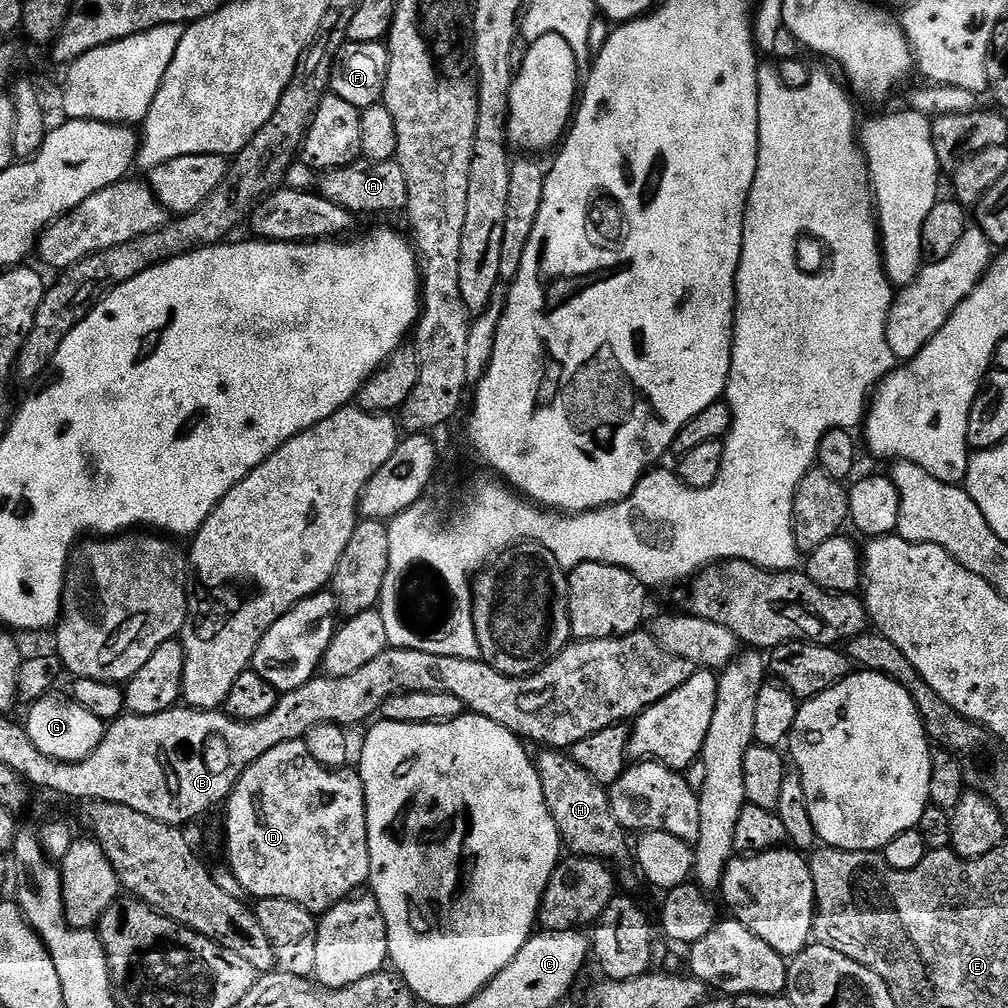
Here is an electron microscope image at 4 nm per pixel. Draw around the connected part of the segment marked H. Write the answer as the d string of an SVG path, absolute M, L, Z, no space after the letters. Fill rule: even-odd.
M544 750L541 753L540 757L535 757L534 763L542 782L548 812L558 826L563 847L573 856L593 856L605 862L622 859L624 851L627 848L629 851L630 840L627 840L629 837L618 818L614 818L608 801L609 789L573 762L567 751Z

